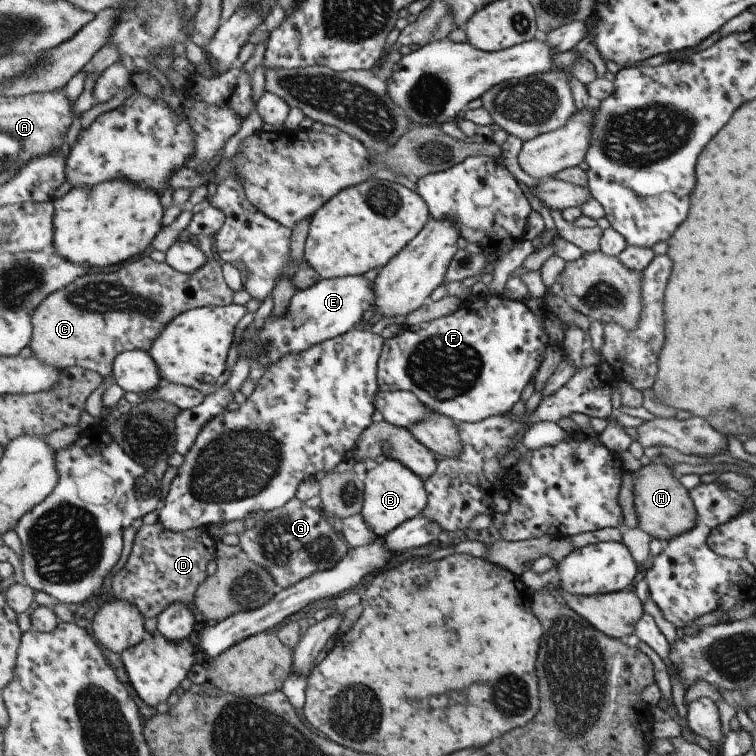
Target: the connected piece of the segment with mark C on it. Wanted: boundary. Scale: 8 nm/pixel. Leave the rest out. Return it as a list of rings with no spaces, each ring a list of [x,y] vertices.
[[[142,257],[135,262],[109,268],[105,272],[80,276],[61,292],[53,292],[33,311],[34,331],[29,348],[41,362],[56,366],[61,371],[69,367],[83,367],[101,373],[104,377],[111,376],[117,355],[125,351],[149,351],[177,316],[191,309],[224,307],[233,302],[234,291],[223,278],[221,263],[221,260],[211,260],[195,272],[182,273],[166,261],[160,263],[153,258]]]

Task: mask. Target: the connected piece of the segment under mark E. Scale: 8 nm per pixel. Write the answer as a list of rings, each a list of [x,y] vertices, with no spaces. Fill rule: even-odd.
[[[361,277],[321,279],[305,291],[297,291],[288,311],[284,315],[272,314],[265,319],[262,329],[251,344],[242,335],[238,344],[239,356],[247,356],[252,368],[263,368],[266,371],[286,356],[301,354],[312,346],[349,332],[362,322],[365,312],[374,308],[376,302],[375,284]]]

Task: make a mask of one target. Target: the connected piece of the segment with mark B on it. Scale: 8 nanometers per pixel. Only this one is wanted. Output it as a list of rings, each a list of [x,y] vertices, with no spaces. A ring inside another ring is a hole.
[[[383,459],[365,475],[365,502],[362,515],[377,536],[385,538],[404,522],[423,514],[428,507],[428,489],[416,472],[406,467],[400,460]]]

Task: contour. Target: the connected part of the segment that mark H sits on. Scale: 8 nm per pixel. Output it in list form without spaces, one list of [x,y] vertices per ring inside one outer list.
[[[659,454],[648,465],[634,473],[634,502],[638,512],[639,528],[664,543],[674,540],[684,532],[691,531],[698,523],[696,504],[691,490],[687,490],[679,476],[673,474],[668,460]]]

